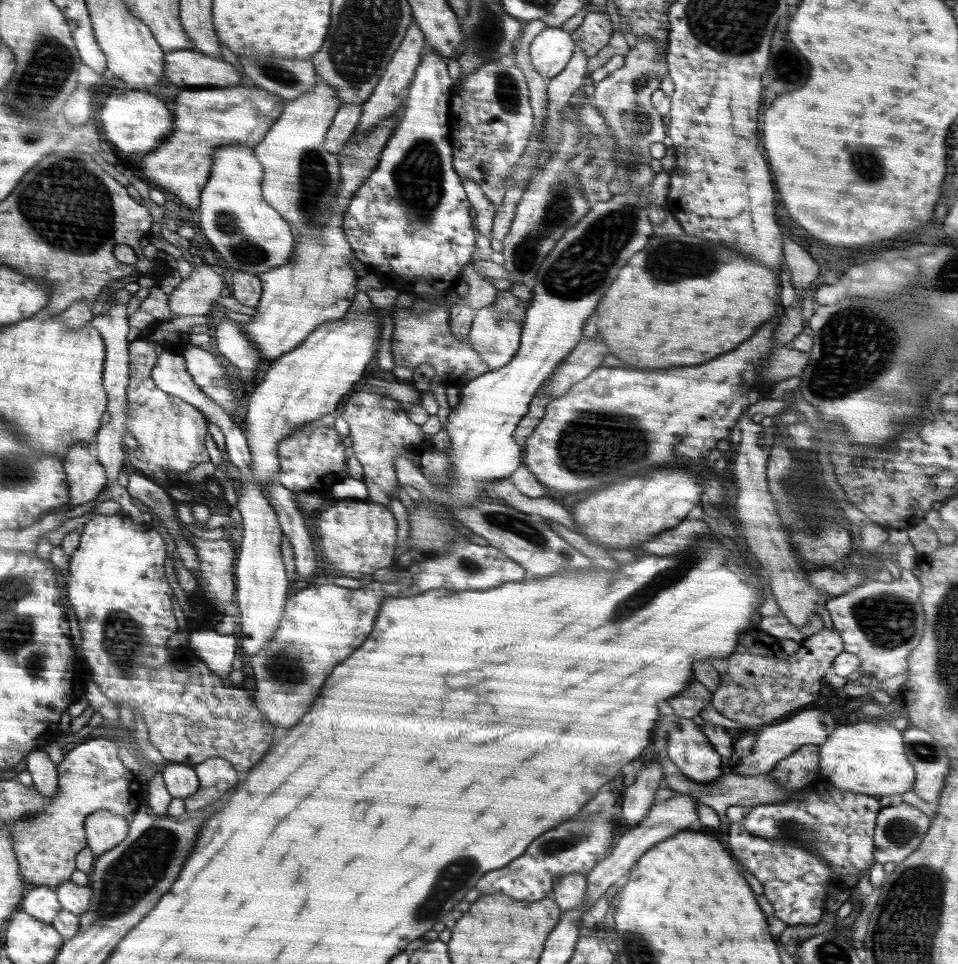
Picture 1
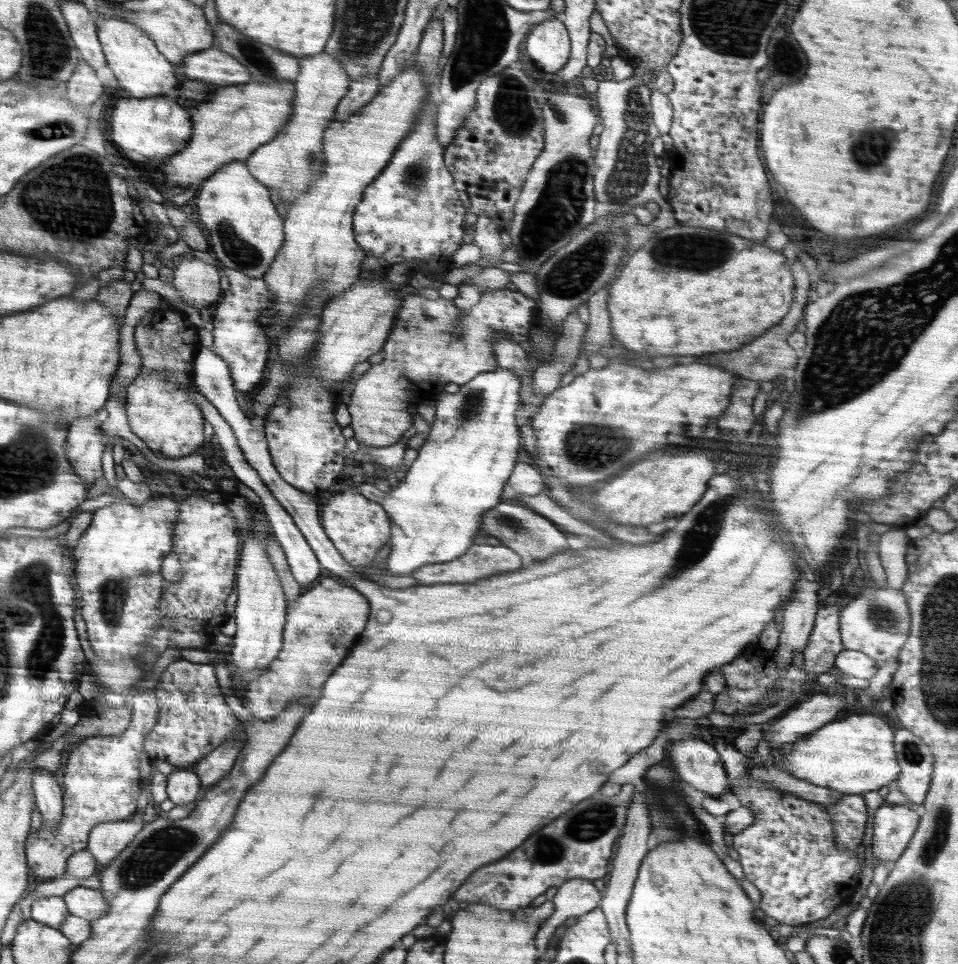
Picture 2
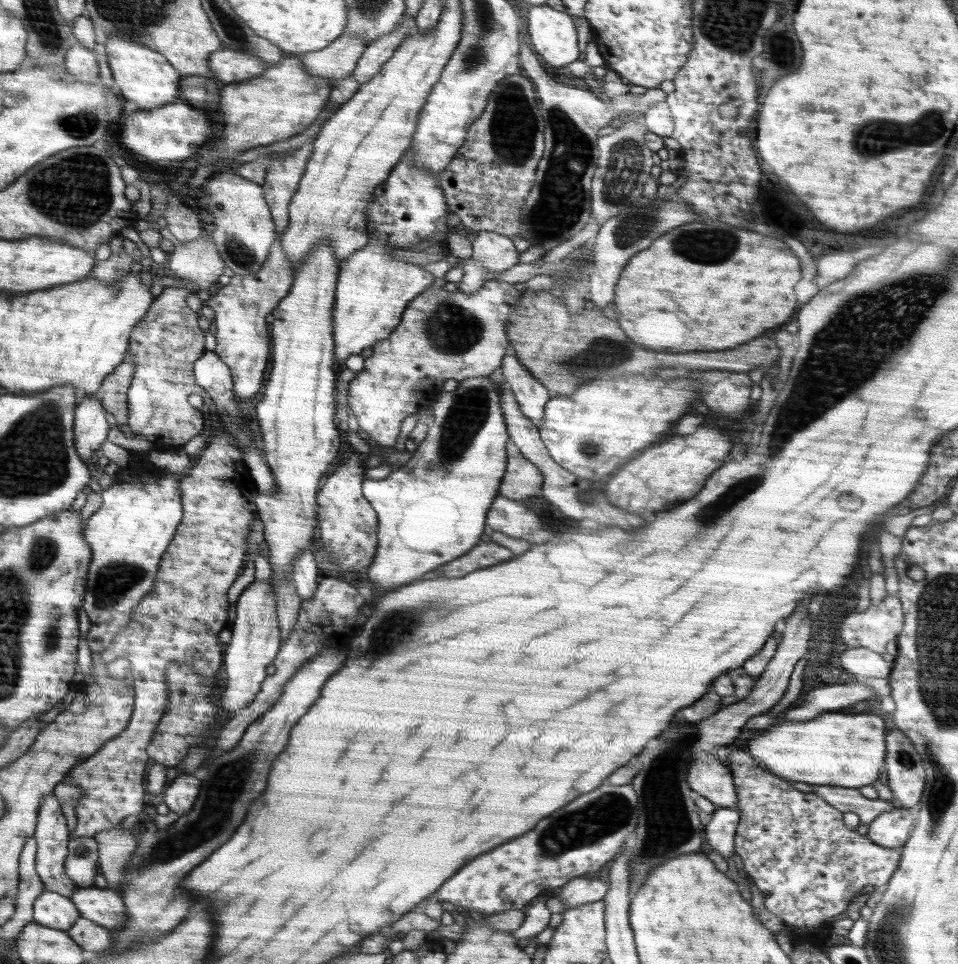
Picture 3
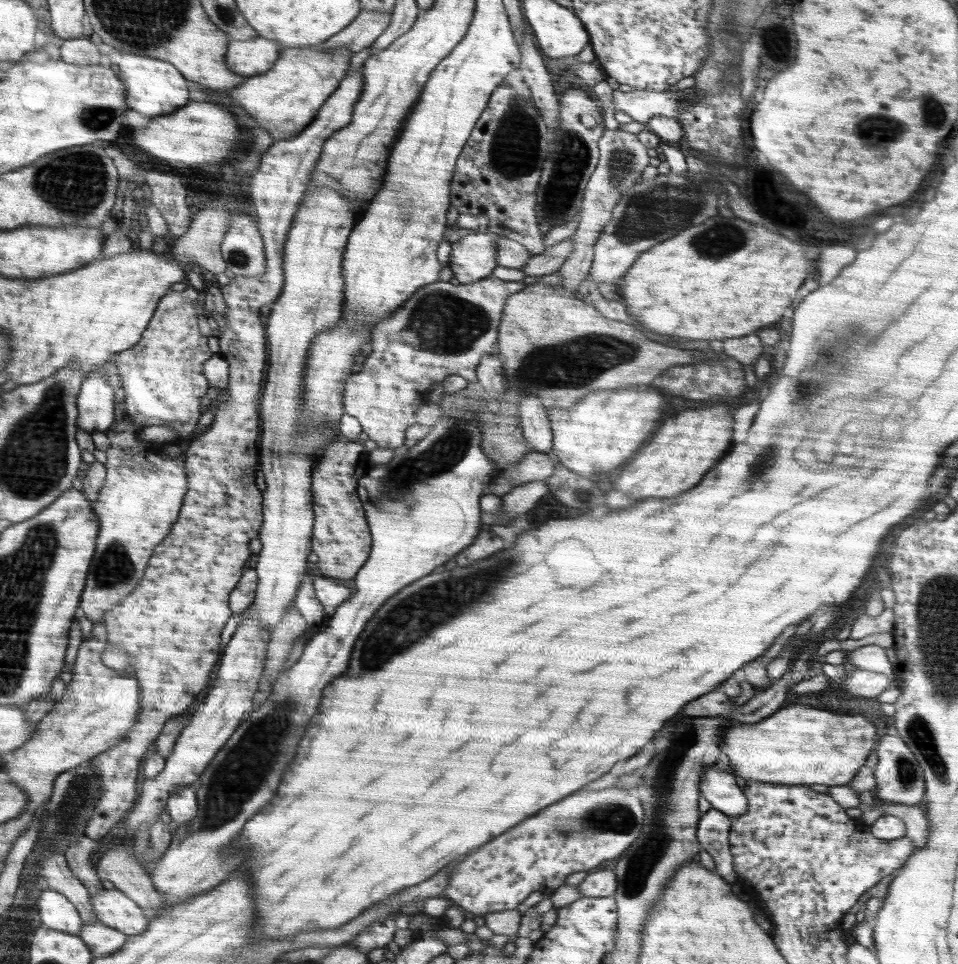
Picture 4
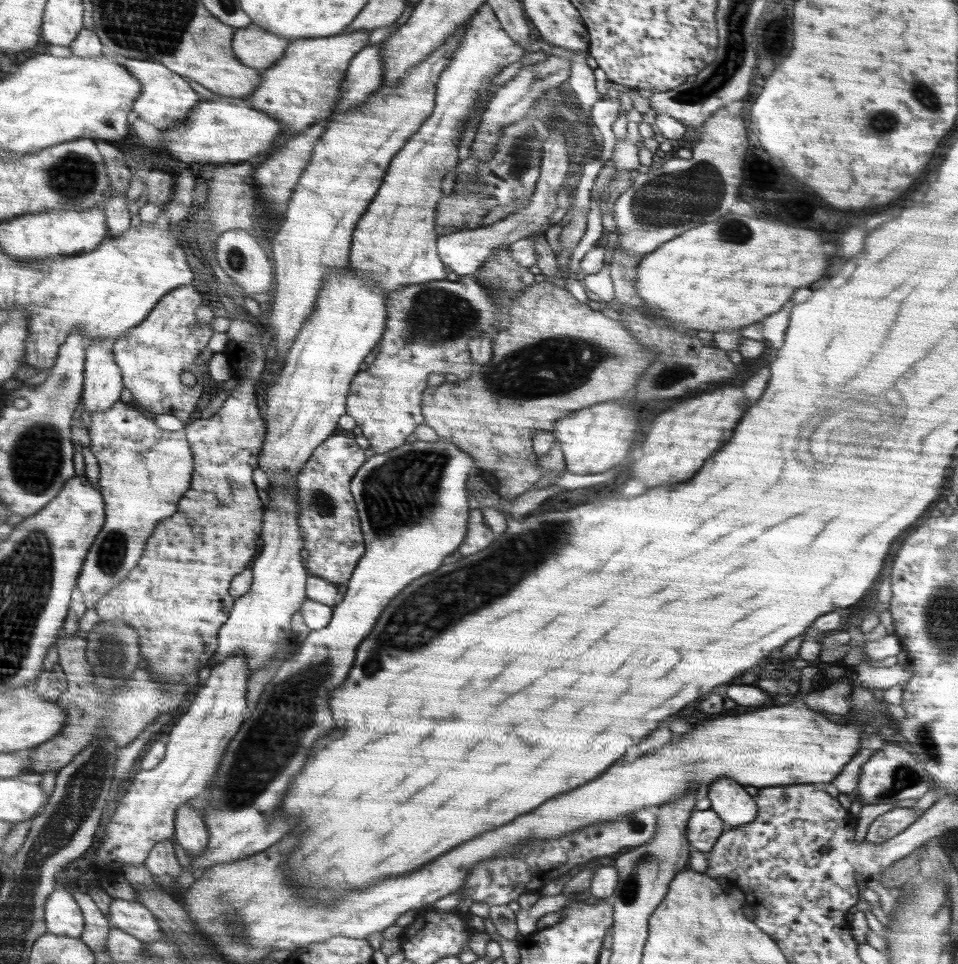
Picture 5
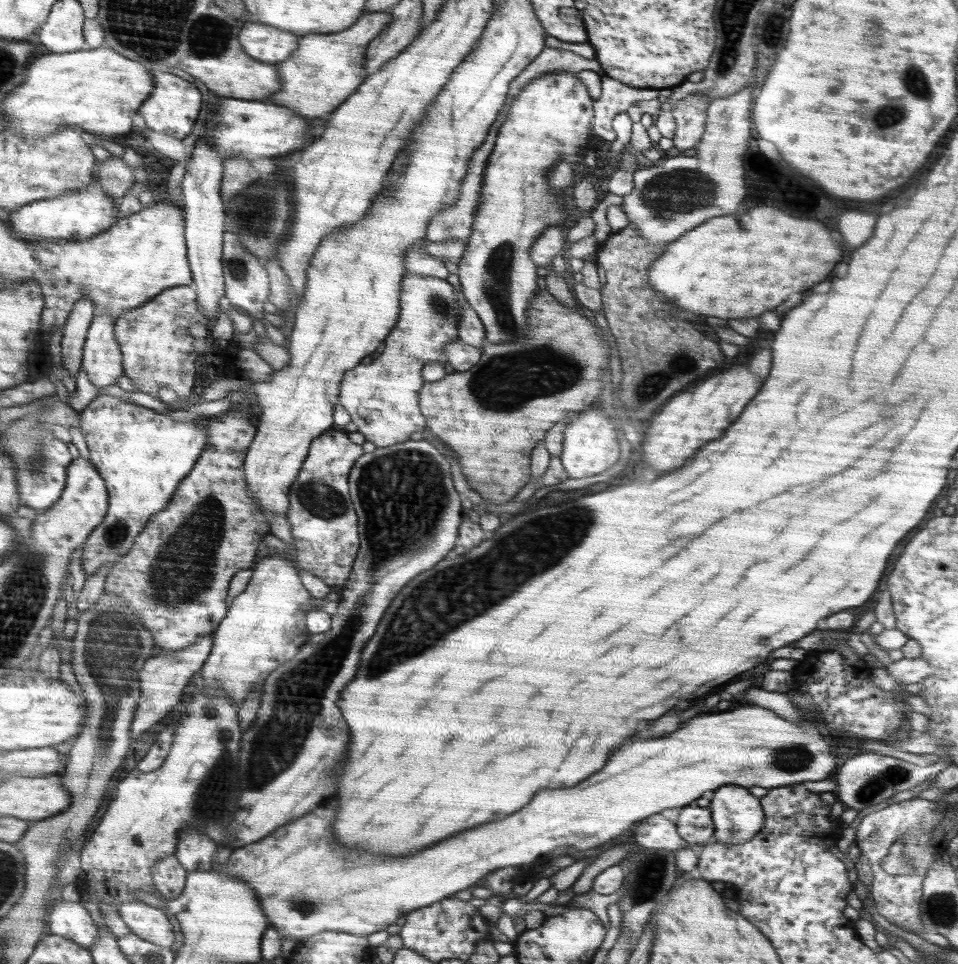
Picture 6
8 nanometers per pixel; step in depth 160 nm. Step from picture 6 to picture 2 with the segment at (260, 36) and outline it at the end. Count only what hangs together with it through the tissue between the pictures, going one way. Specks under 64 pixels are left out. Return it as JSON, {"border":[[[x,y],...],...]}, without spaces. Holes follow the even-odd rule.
{"border":[[[218,48],[188,54],[188,58],[177,68],[177,72],[186,79],[206,80],[218,86],[250,82],[248,70],[236,58],[228,56]]]}

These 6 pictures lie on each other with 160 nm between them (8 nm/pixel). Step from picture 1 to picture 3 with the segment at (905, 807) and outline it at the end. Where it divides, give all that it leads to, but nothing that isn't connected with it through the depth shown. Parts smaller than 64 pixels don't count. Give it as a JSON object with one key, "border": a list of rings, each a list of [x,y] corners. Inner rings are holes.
{"border":[[[897,806],[892,812],[884,812],[870,824],[868,838],[880,846],[902,847],[914,832],[916,818],[914,811]]]}

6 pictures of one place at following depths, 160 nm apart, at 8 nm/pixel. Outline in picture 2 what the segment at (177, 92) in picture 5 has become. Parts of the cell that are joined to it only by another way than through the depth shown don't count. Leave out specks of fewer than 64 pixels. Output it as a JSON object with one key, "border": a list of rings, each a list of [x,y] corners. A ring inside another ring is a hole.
{"border":[[[97,15],[96,24],[104,54],[107,54],[108,67],[114,72],[120,86],[134,98],[158,96],[176,86],[174,66],[163,56],[148,33],[124,19],[105,19]]]}

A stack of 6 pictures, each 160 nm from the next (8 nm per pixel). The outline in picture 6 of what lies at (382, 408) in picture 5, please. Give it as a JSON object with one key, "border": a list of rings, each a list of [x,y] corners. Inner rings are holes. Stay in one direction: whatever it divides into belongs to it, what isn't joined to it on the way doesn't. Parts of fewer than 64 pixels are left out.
{"border":[[[404,278],[399,322],[384,341],[383,352],[372,357],[372,364],[347,370],[341,382],[339,404],[348,411],[365,440],[386,448],[406,442],[412,432],[426,428],[426,418],[418,408],[418,390],[424,384],[420,372],[429,362],[446,364],[444,348],[459,338],[460,312],[458,290],[447,278]]]}

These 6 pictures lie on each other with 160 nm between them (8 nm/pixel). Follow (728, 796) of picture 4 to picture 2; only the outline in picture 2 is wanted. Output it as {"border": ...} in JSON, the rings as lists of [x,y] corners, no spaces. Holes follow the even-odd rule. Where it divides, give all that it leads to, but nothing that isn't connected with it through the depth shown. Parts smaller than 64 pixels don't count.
{"border":[[[690,736],[676,740],[674,748],[669,747],[669,754],[682,781],[710,797],[718,798],[726,792],[727,770],[722,766],[722,756],[710,744]]]}

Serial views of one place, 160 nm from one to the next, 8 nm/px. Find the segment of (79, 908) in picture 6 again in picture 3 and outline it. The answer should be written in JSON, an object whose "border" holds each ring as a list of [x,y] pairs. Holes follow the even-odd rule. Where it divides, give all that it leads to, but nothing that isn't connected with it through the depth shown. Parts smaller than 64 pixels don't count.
{"border":[[[45,890],[33,904],[32,922],[67,931],[78,920],[74,903],[61,894]]]}

